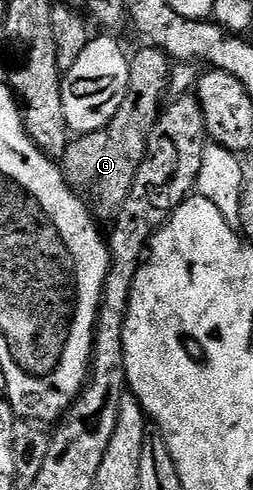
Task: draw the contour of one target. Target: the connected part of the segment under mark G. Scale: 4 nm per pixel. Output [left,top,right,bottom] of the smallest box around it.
[61,48,173,219]

